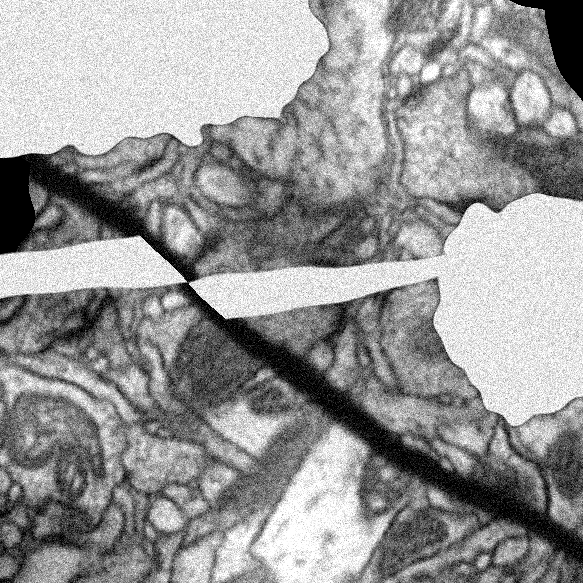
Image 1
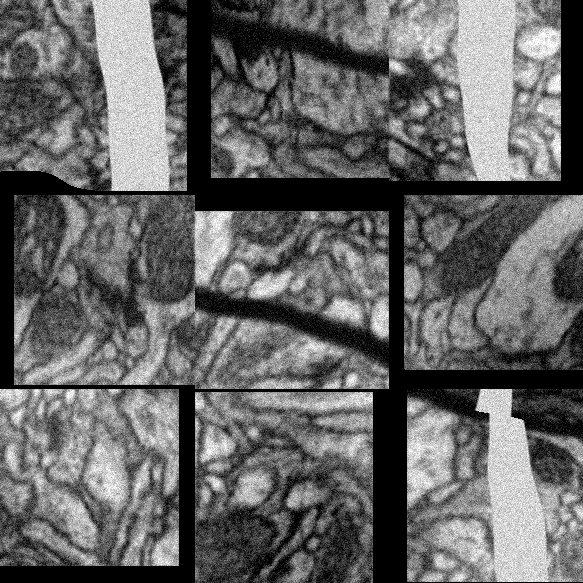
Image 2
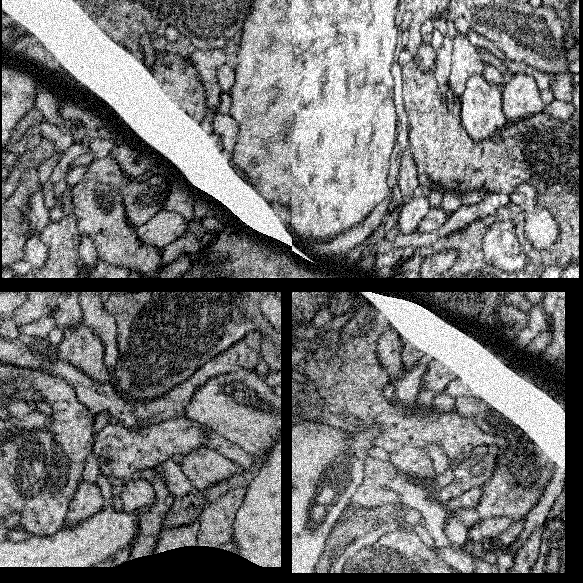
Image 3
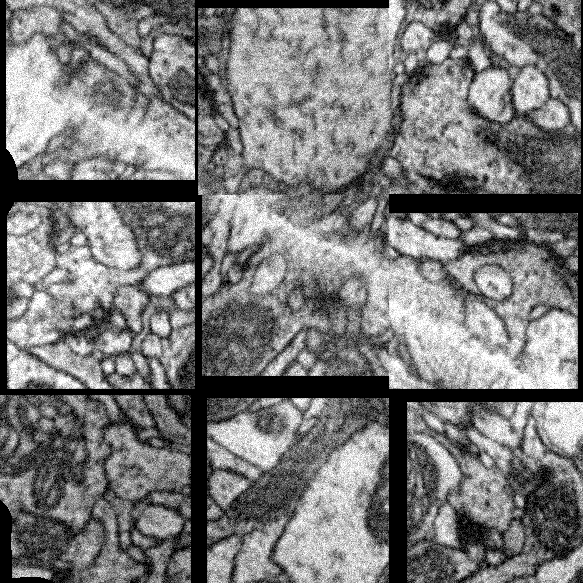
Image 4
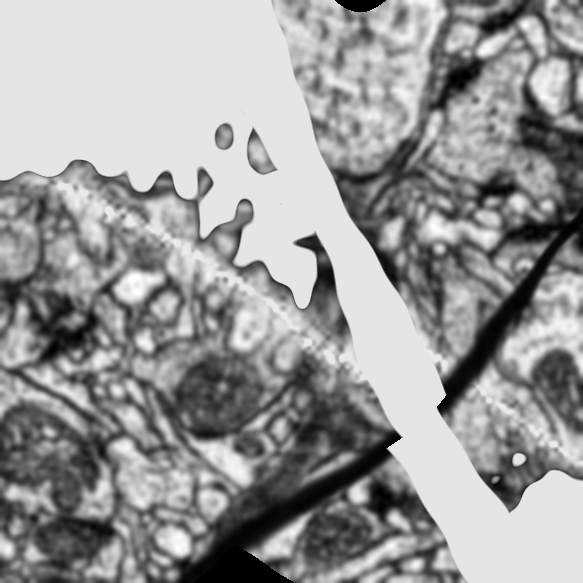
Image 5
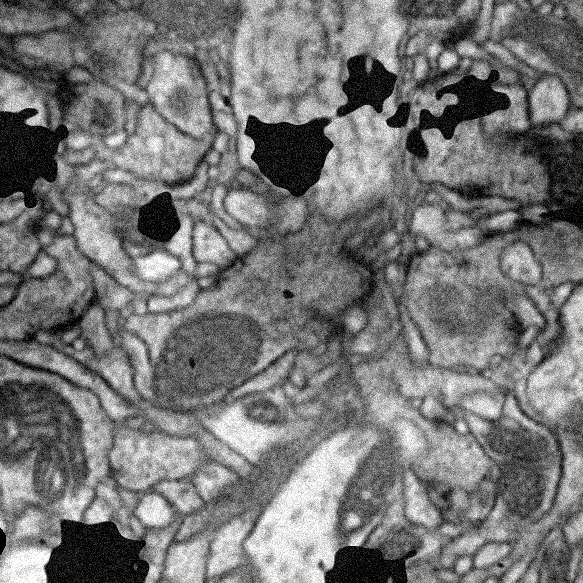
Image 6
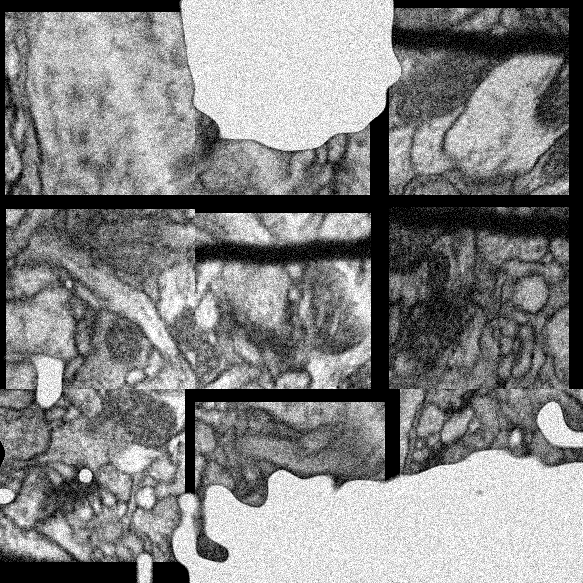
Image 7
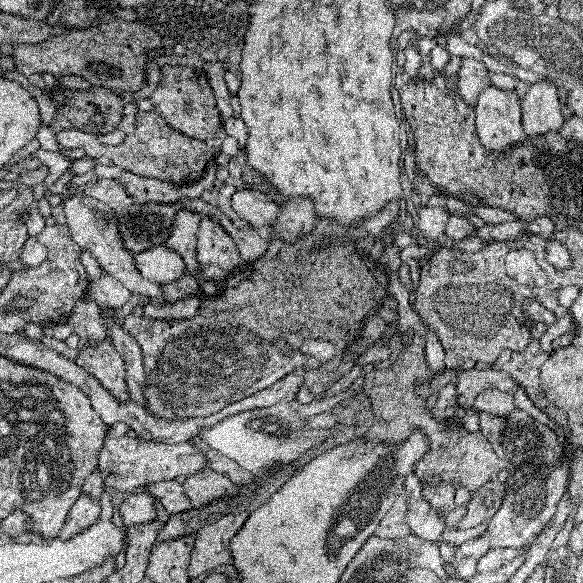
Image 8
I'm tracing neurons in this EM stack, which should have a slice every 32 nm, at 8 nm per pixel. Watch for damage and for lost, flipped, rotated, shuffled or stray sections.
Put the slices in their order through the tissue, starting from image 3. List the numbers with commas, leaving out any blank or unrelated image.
3, 8, 6, 1, 4, 5, 7, 2

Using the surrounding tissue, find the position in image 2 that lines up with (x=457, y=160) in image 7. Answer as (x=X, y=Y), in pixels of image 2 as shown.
(x=485, y=337)

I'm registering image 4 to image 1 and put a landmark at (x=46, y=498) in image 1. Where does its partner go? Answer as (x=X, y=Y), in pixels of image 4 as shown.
(x=18, y=513)

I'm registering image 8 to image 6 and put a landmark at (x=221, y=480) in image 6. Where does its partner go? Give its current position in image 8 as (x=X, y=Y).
(x=210, y=482)

